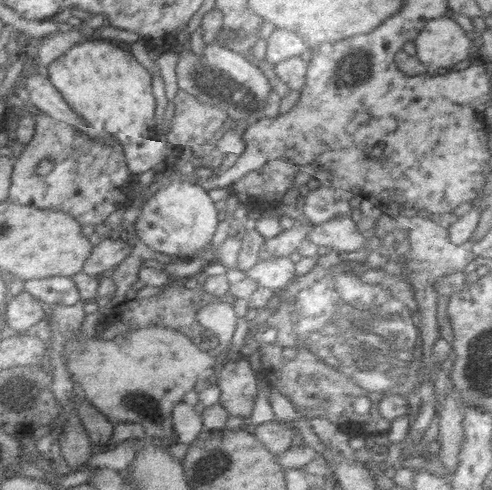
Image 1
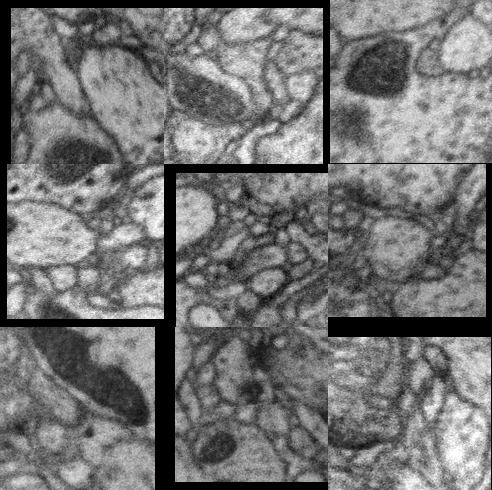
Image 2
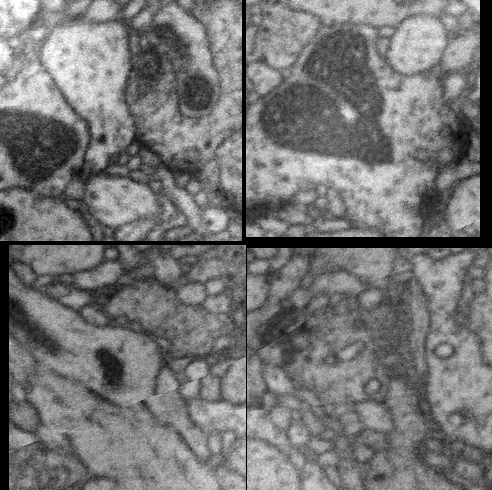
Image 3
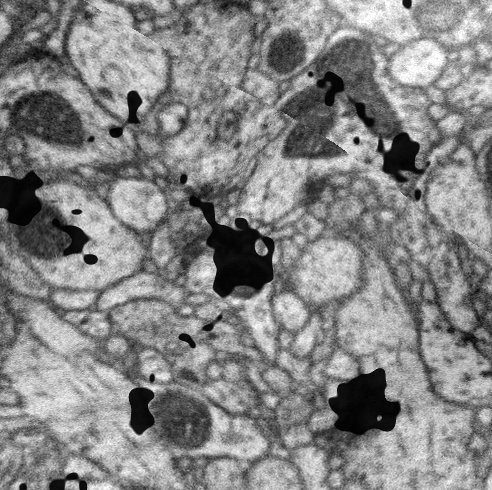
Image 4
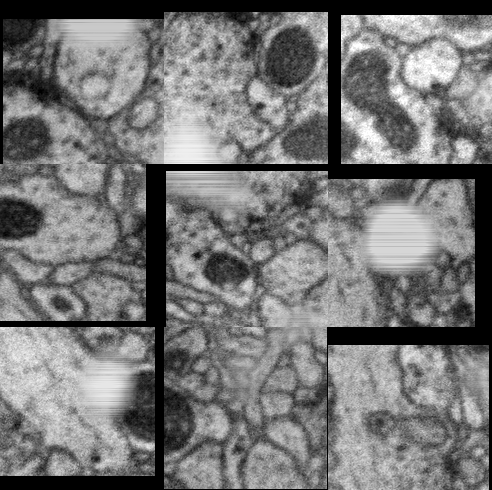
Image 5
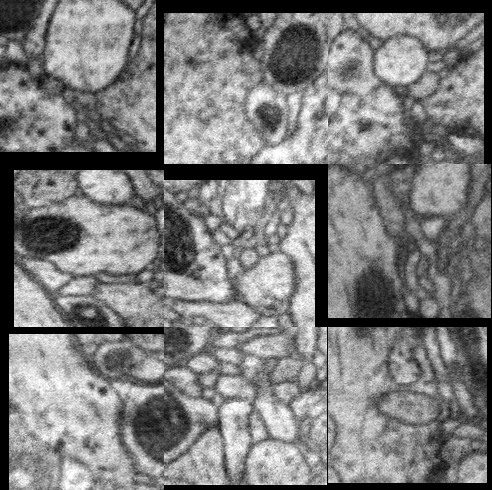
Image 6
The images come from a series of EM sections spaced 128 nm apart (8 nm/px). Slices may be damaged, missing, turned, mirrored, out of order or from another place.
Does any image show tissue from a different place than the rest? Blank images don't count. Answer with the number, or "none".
none

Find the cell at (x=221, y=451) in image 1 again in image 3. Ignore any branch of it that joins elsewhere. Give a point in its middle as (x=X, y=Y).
(x=270, y=480)

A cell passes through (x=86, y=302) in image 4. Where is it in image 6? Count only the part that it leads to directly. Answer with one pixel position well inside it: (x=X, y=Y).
(x=53, y=280)

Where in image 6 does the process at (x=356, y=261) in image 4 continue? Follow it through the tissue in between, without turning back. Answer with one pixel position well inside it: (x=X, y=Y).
(x=267, y=287)

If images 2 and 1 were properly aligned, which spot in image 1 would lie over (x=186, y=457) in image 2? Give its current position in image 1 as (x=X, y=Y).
(x=185, y=471)

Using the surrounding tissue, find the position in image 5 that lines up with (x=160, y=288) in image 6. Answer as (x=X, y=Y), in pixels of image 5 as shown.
(x=128, y=276)

